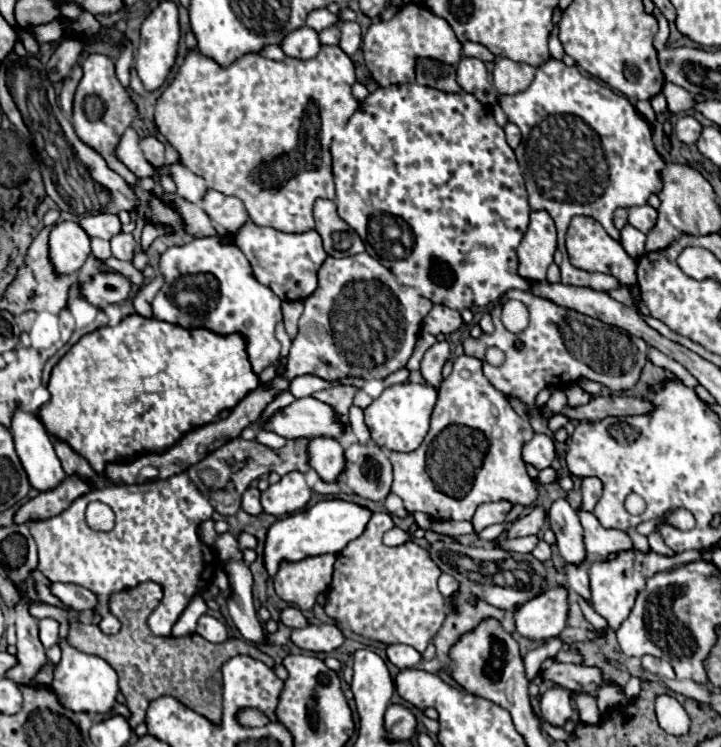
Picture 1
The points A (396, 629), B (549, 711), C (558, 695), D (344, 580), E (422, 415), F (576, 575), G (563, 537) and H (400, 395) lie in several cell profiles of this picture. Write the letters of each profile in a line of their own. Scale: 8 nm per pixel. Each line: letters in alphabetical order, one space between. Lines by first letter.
A D
B C
E H
F
G

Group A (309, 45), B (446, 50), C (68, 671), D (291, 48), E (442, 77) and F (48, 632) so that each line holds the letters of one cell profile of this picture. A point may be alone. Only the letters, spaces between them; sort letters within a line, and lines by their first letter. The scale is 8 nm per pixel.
A D
B
C
E
F

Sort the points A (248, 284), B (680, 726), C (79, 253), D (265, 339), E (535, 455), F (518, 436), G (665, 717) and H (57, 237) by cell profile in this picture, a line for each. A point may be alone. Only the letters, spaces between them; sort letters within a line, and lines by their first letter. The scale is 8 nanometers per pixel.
A D
B G
C H
E
F

